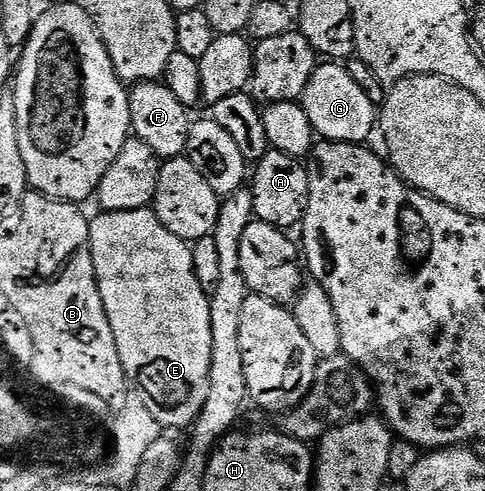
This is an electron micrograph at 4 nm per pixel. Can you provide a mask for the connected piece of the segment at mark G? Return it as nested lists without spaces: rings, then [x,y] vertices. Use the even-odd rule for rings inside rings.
[[[328,60],[323,64],[317,65],[313,74],[310,76],[309,82],[306,84],[304,95],[302,97],[302,105],[306,116],[310,120],[313,131],[321,139],[329,142],[351,142],[353,144],[367,143],[367,138],[374,134],[378,126],[378,106],[372,103],[369,96],[364,92],[363,88],[343,70],[343,65],[337,64],[335,61]]]

